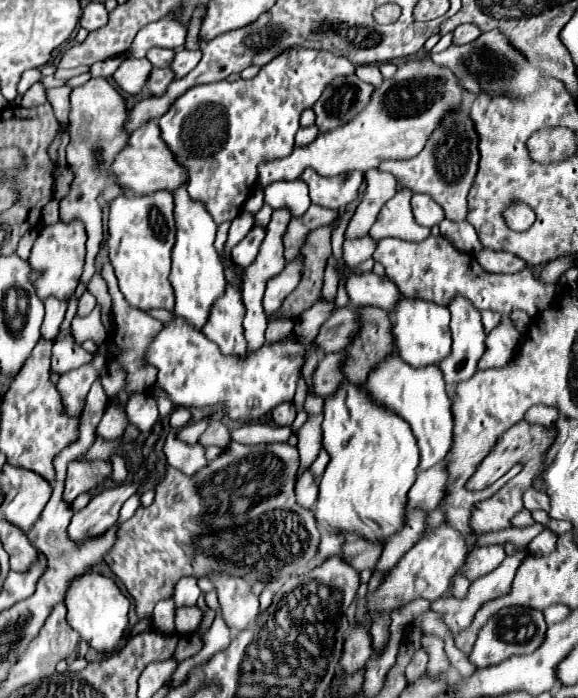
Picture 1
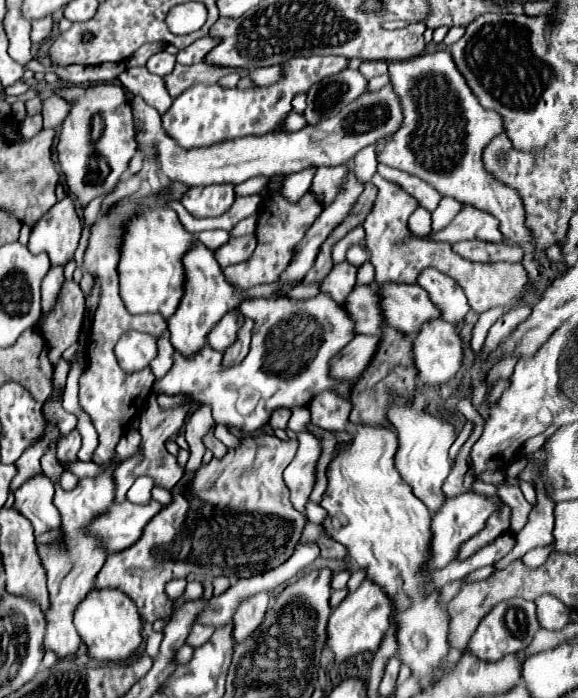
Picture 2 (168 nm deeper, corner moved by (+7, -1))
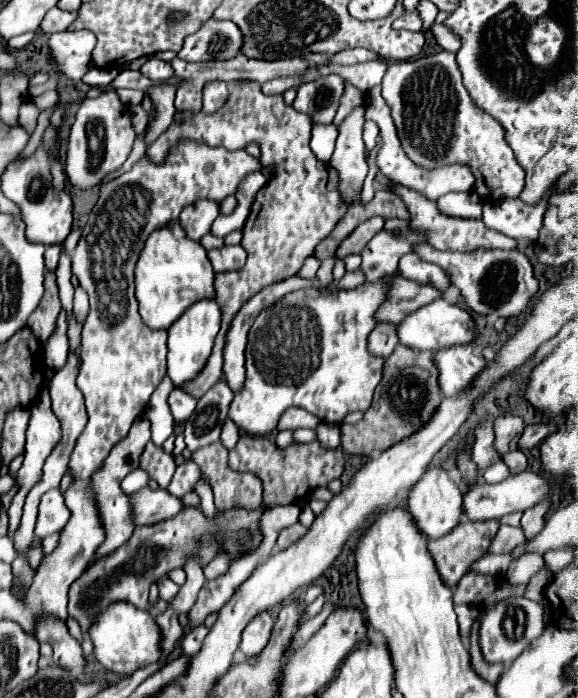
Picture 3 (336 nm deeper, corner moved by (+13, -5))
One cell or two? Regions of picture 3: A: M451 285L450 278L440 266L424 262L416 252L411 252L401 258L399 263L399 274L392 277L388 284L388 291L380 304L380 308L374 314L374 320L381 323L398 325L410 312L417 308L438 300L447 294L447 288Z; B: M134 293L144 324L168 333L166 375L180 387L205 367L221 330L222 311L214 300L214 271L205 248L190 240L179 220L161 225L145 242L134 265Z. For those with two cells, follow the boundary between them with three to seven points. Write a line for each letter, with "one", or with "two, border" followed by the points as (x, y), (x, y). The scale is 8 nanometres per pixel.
A: two, border (398, 274), (421, 284), (433, 285), (443, 295)
B: two, border (213, 298), (204, 297), (197, 299), (165, 330)

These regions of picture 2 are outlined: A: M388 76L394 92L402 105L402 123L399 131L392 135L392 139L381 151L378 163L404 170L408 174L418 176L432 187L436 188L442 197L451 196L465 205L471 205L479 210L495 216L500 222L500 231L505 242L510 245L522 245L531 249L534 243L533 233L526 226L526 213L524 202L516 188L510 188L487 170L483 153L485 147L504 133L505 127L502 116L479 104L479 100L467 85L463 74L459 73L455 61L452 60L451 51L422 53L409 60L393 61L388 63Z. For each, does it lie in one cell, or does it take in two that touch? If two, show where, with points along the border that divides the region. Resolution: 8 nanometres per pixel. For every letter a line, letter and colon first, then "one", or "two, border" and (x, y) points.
A: one

